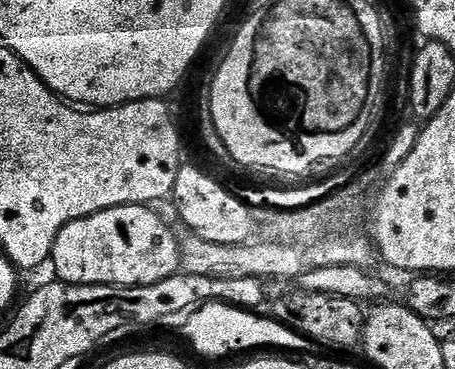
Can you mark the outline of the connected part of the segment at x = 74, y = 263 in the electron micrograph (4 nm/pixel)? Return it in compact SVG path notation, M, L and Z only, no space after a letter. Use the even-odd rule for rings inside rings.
M125 204L105 208L88 218L68 222L56 234L50 255L54 272L64 284L103 284L118 288L152 286L175 275L182 266L182 245L169 223L153 207Z

